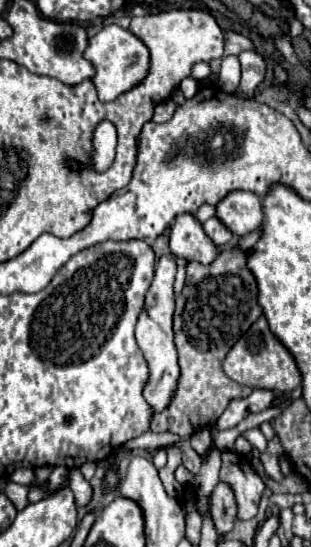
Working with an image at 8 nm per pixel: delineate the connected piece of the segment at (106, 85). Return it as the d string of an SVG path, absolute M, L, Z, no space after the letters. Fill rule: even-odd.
M106 25L102 31L98 31L94 37L88 39L88 47L84 51L84 59L88 59L94 65L94 85L98 89L100 101L112 101L118 95L130 91L134 85L144 81L150 65L150 53L146 45L134 37L128 29L122 29L118 25Z

